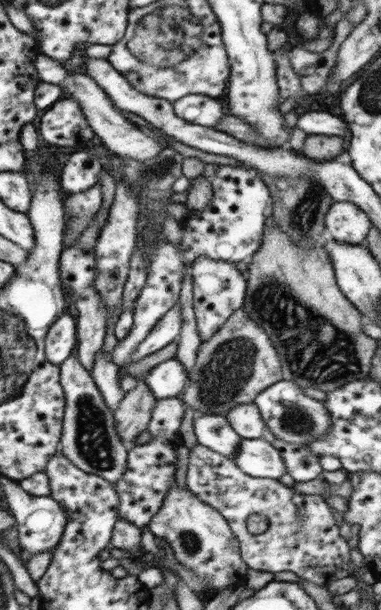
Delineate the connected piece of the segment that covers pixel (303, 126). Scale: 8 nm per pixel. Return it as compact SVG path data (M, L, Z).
M326 108L309 110L298 118L296 127L306 135L340 136L342 140L348 131L345 120L333 116Z

